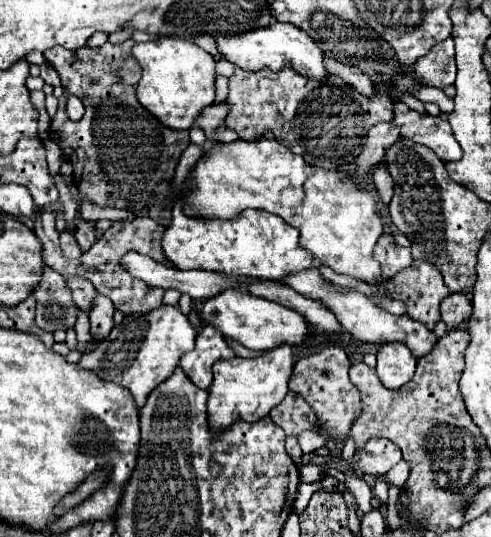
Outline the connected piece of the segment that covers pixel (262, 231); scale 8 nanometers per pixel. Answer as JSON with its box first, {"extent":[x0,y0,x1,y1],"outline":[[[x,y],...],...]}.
{"extent":[163,202,315,282],"outline":[[[183,202],[173,206],[171,226],[163,234],[163,252],[179,270],[211,270],[275,282],[315,266],[313,254],[299,248],[299,232],[279,216],[263,210],[245,210],[245,216],[235,220],[189,218],[183,214]]]}

